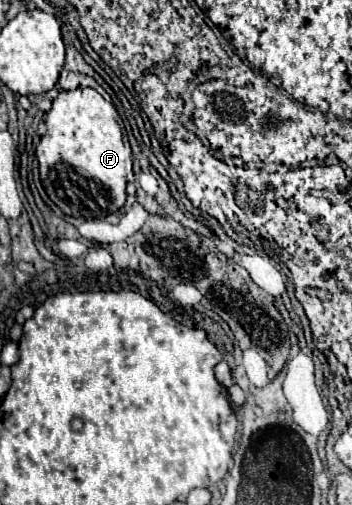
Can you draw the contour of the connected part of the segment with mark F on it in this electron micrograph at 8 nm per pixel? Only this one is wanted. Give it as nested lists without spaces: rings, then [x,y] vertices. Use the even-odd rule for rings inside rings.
[[[95,89],[61,91],[45,117],[47,133],[36,146],[41,181],[49,199],[69,217],[97,219],[119,211],[130,182],[139,184],[143,171],[134,171],[131,146],[124,137],[123,121],[115,107]]]

